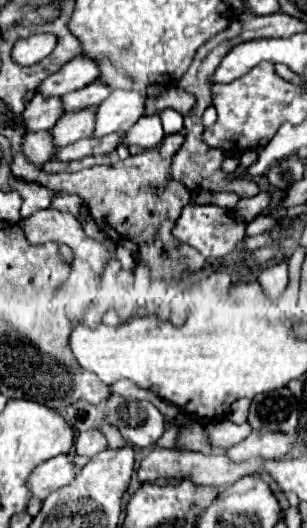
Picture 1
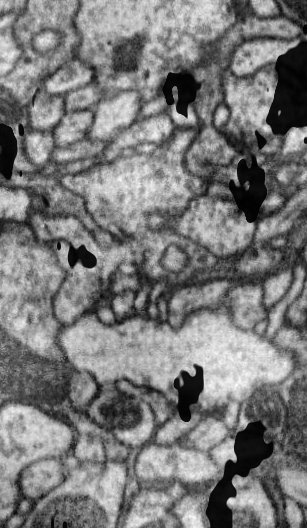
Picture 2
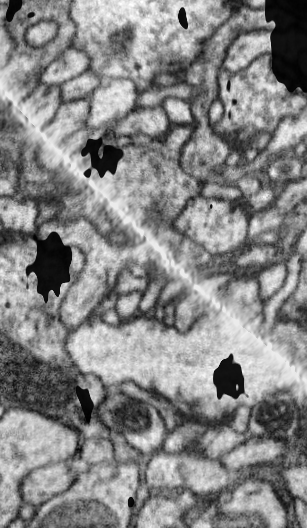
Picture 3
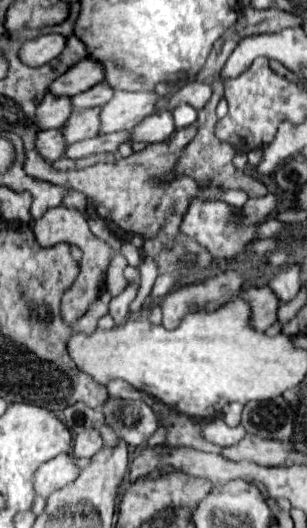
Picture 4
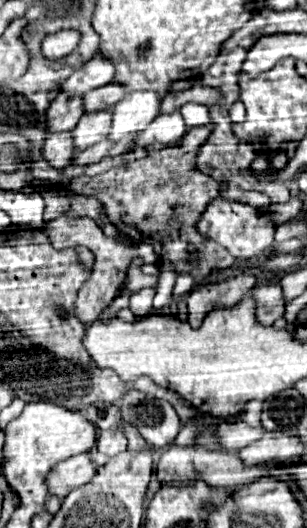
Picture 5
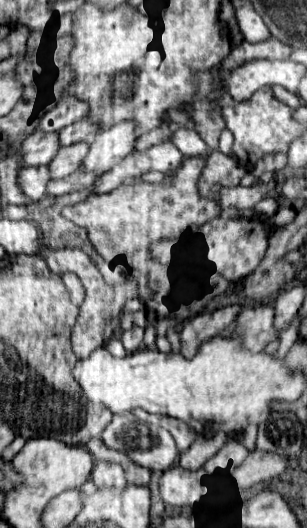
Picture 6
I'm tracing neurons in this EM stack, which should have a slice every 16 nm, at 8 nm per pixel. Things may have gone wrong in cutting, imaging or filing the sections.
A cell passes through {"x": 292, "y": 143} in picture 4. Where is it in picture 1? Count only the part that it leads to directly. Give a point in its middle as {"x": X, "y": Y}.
{"x": 291, "y": 139}

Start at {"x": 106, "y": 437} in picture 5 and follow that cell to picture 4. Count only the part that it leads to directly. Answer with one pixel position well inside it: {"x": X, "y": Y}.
{"x": 87, "y": 444}

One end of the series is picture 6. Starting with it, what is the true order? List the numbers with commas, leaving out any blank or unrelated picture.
6, 2, 3, 5, 1, 4

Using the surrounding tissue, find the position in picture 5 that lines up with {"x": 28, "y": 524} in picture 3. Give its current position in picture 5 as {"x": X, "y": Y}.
{"x": 52, "y": 517}

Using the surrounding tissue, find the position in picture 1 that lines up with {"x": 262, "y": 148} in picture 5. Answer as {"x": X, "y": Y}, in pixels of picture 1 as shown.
{"x": 231, "y": 149}

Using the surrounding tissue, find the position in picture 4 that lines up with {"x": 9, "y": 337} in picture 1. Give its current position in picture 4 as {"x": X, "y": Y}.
{"x": 6, "y": 346}

